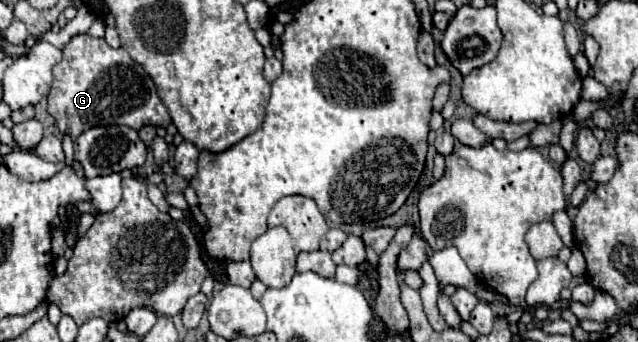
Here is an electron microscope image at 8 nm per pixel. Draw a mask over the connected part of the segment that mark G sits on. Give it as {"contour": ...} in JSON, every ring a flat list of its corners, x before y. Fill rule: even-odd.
{"contour":[[88,34,74,36,64,48,62,62,54,66,48,112,54,116,60,132,72,140,94,126,124,124,140,130,146,124,168,126,172,122,144,68,134,62,124,48,114,50,104,38,92,38]]}

